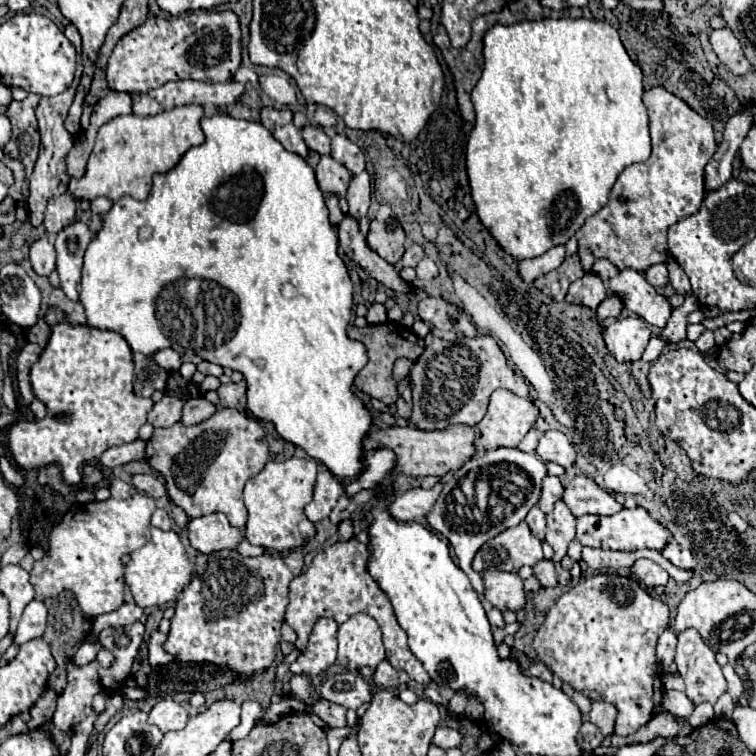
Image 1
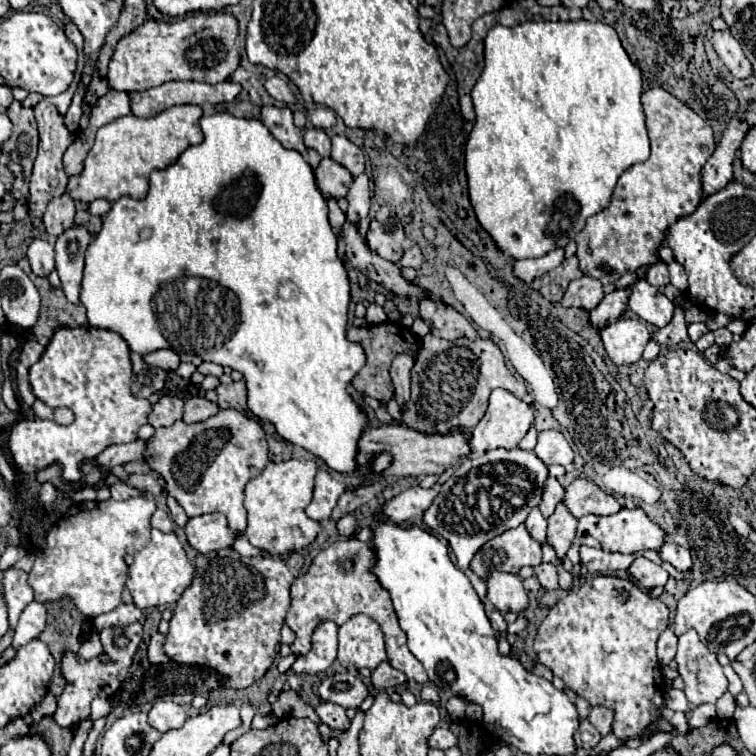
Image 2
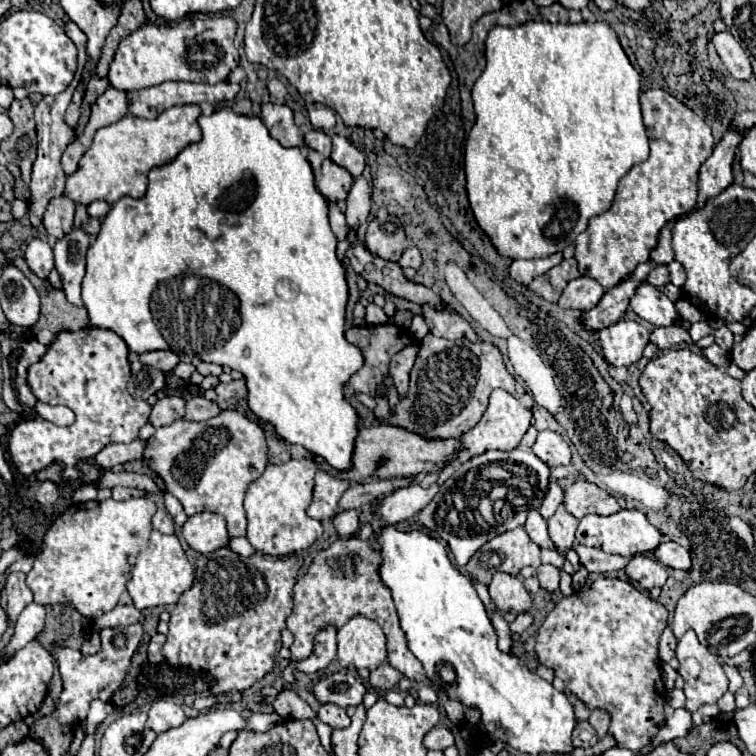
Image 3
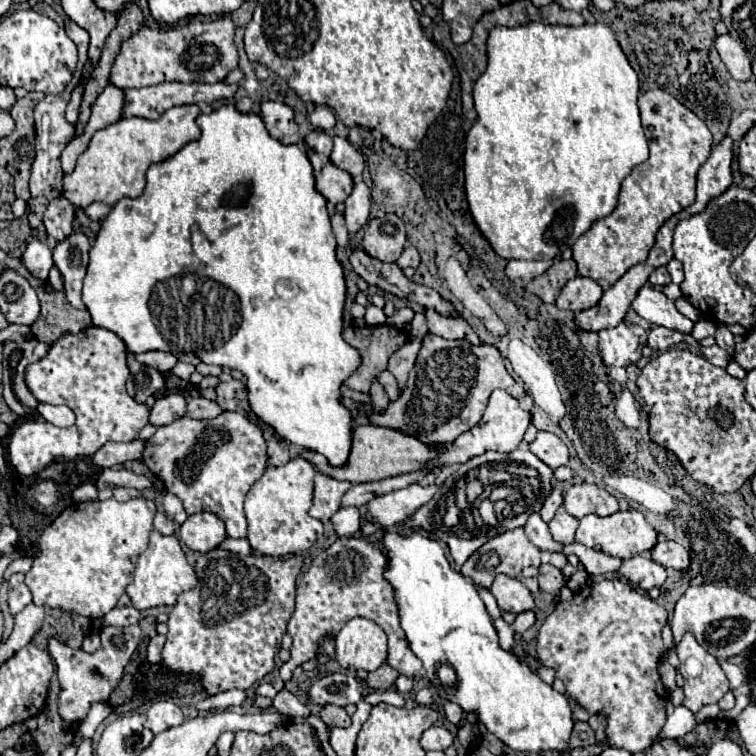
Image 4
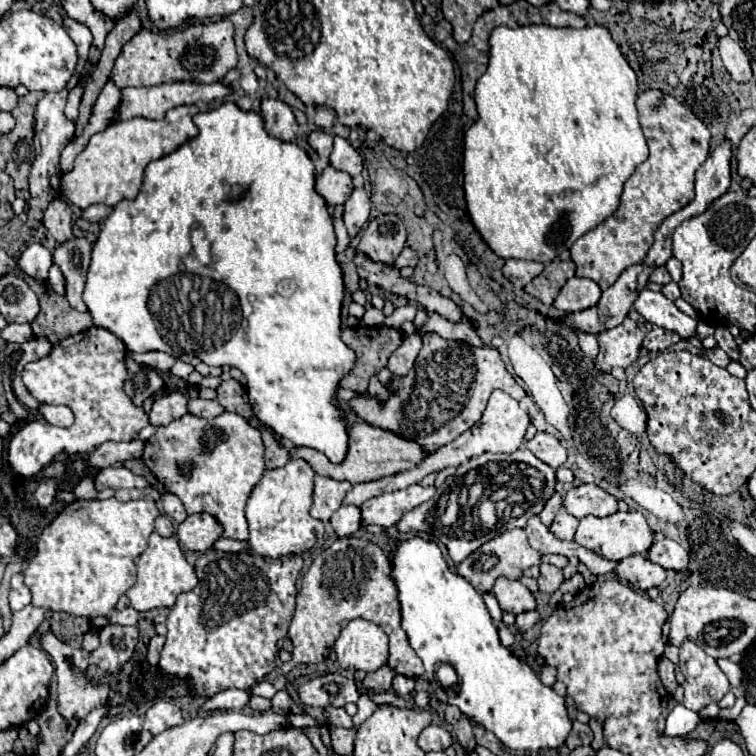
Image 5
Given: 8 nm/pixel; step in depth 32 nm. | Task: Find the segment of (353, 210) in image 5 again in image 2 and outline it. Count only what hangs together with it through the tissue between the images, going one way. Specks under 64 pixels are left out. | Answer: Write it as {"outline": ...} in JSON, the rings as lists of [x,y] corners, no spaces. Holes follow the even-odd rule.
{"outline":[[[360,174],[354,178],[354,182],[346,194],[346,200],[348,200],[346,218],[350,222],[358,222],[368,216],[372,196],[370,196],[370,180],[366,174]]]}

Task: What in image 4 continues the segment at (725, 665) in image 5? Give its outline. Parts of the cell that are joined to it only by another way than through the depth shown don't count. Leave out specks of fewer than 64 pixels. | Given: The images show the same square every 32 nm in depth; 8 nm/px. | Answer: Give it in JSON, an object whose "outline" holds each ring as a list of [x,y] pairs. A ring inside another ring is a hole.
{"outline":[[[722,660],[722,662],[720,662],[720,666],[722,666],[724,674],[726,674],[726,676],[728,676],[728,680],[730,680],[730,690],[736,690],[738,686],[742,686],[742,682],[744,682],[744,674],[740,672],[740,668],[738,668],[738,666],[734,666],[734,664],[726,662],[726,660]]]}

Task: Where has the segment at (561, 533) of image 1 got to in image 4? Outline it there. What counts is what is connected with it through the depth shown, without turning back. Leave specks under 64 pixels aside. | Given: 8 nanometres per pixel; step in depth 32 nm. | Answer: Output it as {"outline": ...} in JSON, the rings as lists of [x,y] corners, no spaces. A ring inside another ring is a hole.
{"outline":[[[560,506],[548,526],[550,526],[552,538],[554,538],[556,542],[560,542],[560,544],[566,546],[566,544],[572,544],[572,542],[574,542],[574,532],[576,532],[576,528],[578,528],[578,520],[576,520],[574,516],[570,516],[570,514],[564,510],[564,506]]]}

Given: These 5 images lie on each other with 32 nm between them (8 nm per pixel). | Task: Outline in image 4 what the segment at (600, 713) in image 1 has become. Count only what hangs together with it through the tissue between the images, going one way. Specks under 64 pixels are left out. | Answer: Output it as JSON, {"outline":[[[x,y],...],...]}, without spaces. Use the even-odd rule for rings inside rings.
{"outline":[[[592,714],[590,720],[588,720],[588,724],[594,728],[596,740],[598,740],[598,742],[604,742],[604,740],[606,740],[606,724],[608,724],[606,716],[604,716],[604,714]]]}

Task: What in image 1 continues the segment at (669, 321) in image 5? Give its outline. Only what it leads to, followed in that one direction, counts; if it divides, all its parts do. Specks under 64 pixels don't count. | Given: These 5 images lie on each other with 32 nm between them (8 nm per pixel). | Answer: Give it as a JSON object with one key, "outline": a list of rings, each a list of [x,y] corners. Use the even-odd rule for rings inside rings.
{"outline":[[[598,258],[592,266],[592,274],[600,276],[610,296],[620,296],[624,308],[636,312],[648,324],[664,328],[670,318],[670,304],[664,296],[656,294],[656,288],[646,282],[646,278],[632,270],[620,270],[606,258]]]}

